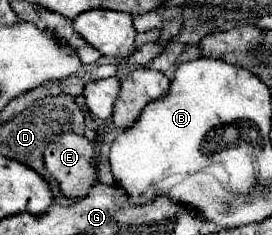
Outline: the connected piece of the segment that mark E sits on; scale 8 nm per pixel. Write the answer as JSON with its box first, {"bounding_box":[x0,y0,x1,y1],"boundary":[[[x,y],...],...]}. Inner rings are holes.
{"bounding_box":[42,133,98,201],"boundary":[[[70,133],[58,137],[50,147],[46,147],[46,153],[42,153],[48,173],[60,185],[60,191],[72,201],[86,197],[90,185],[98,181],[98,173],[90,161],[92,147],[92,141],[84,135]]]}

